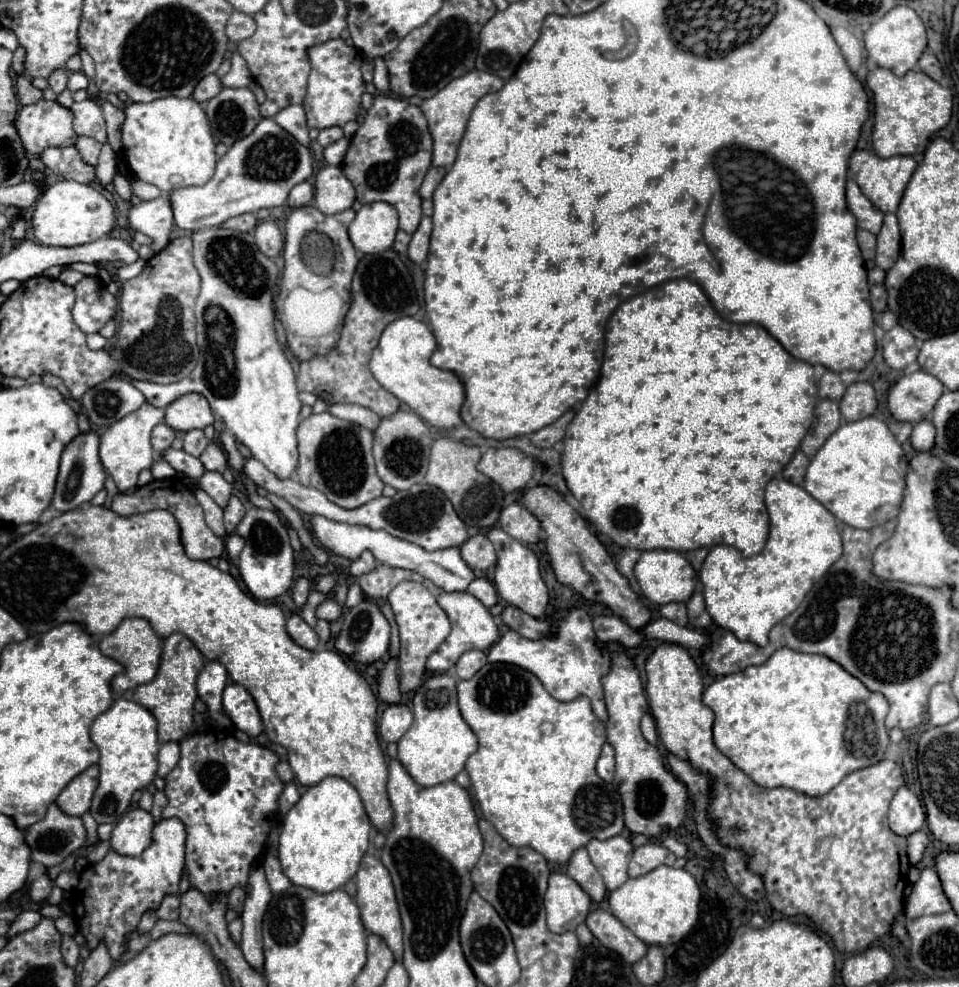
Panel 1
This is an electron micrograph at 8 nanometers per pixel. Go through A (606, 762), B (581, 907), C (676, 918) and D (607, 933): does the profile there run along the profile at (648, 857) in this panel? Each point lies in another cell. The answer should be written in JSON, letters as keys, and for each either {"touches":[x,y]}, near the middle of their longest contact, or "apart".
{"A":"apart","B":"apart","C":{"touches":[655,868]},"D":"apart"}

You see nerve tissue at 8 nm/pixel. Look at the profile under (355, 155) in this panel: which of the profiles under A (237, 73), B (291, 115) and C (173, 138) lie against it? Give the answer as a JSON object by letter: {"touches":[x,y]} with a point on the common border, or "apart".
{"A":"apart","B":"apart","C":"apart"}

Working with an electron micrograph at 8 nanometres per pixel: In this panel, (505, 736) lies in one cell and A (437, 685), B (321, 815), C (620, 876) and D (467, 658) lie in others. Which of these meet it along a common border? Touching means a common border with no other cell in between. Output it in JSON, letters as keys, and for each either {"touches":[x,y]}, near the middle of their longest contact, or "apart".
{"A":{"touches":[466,724]},"B":"apart","C":{"touches":[603,839]},"D":{"touches":[473,674]}}

